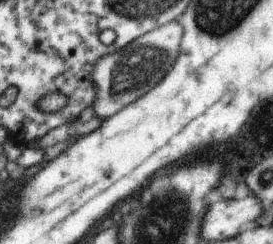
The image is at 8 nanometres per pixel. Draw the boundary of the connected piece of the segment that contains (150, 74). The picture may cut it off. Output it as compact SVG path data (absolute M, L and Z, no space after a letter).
M171 21L163 27L143 33L129 45L103 57L97 63L97 67L93 69L93 83L95 83L95 91L99 93L99 97L95 97L95 105L93 105L95 115L99 119L113 117L119 109L123 109L131 101L135 101L141 95L145 95L147 91L151 91L151 87L155 87L159 83L159 79L165 77L165 71L173 65L173 61L179 53L181 35L183 35L181 25L177 21Z

